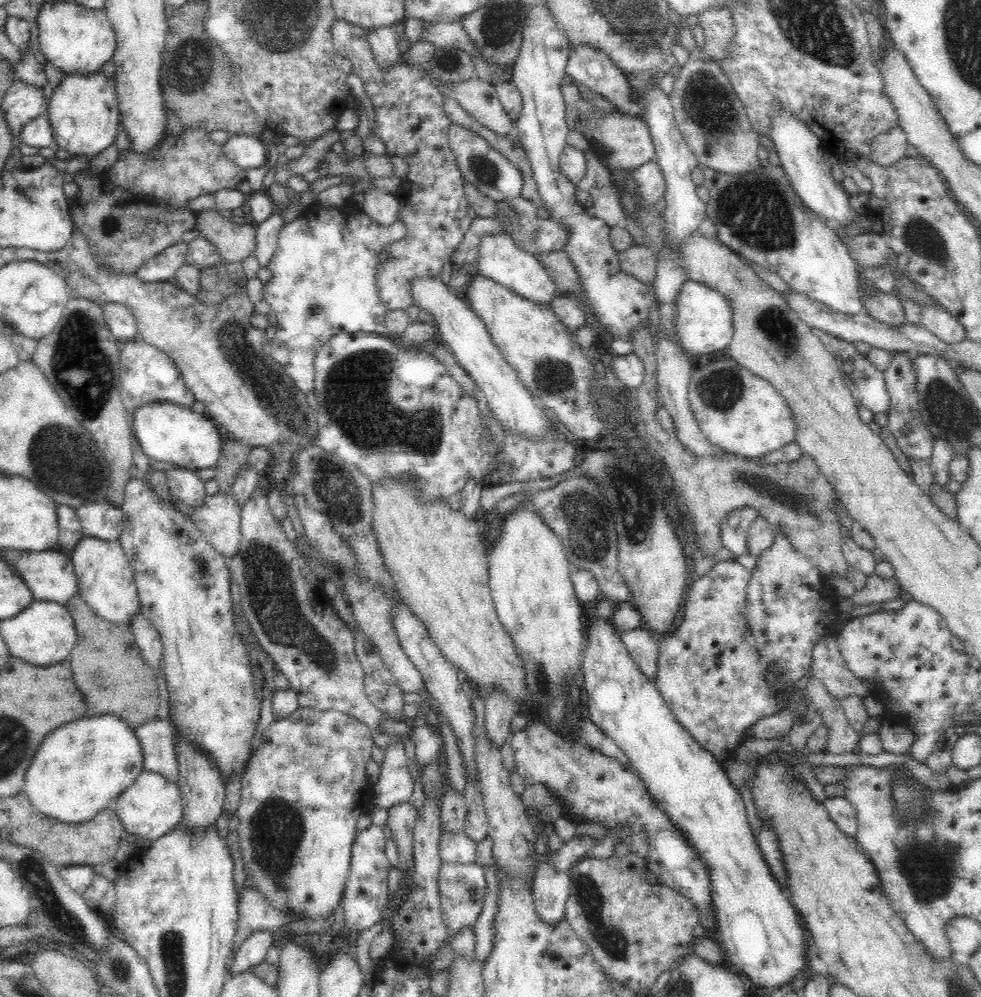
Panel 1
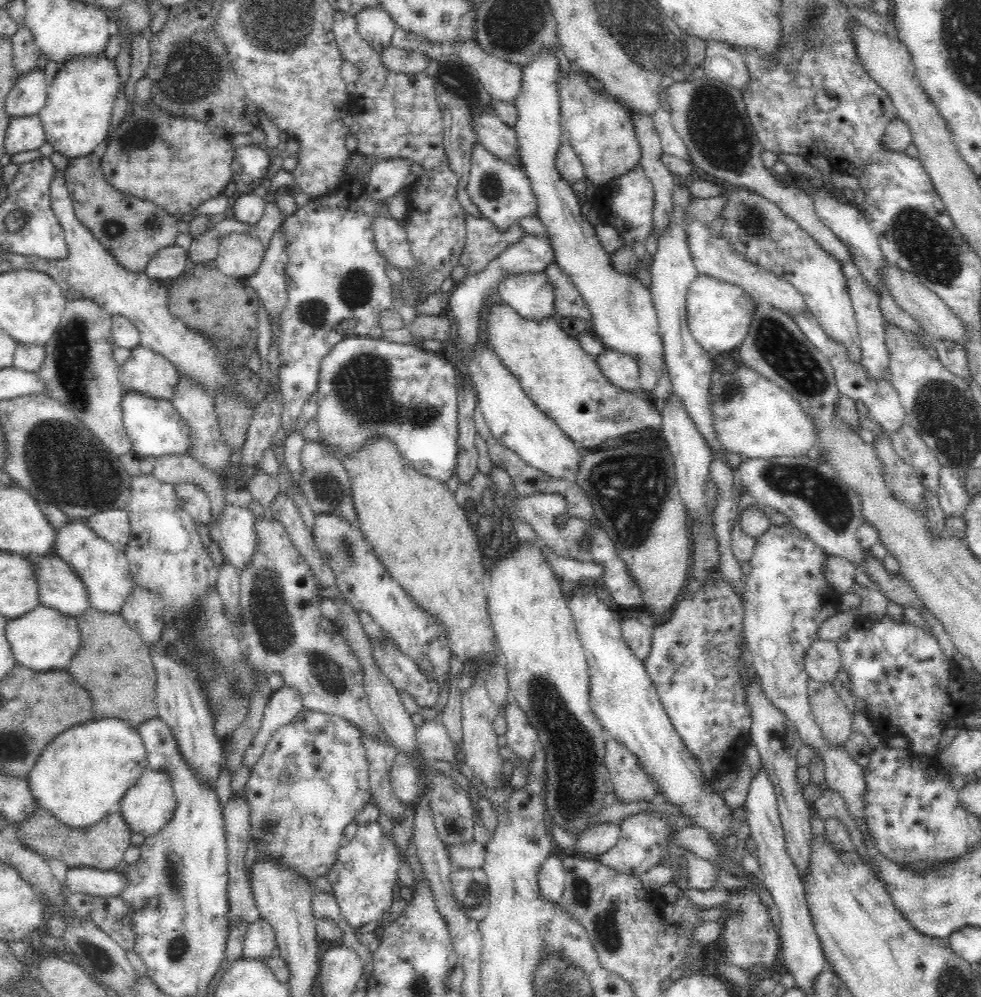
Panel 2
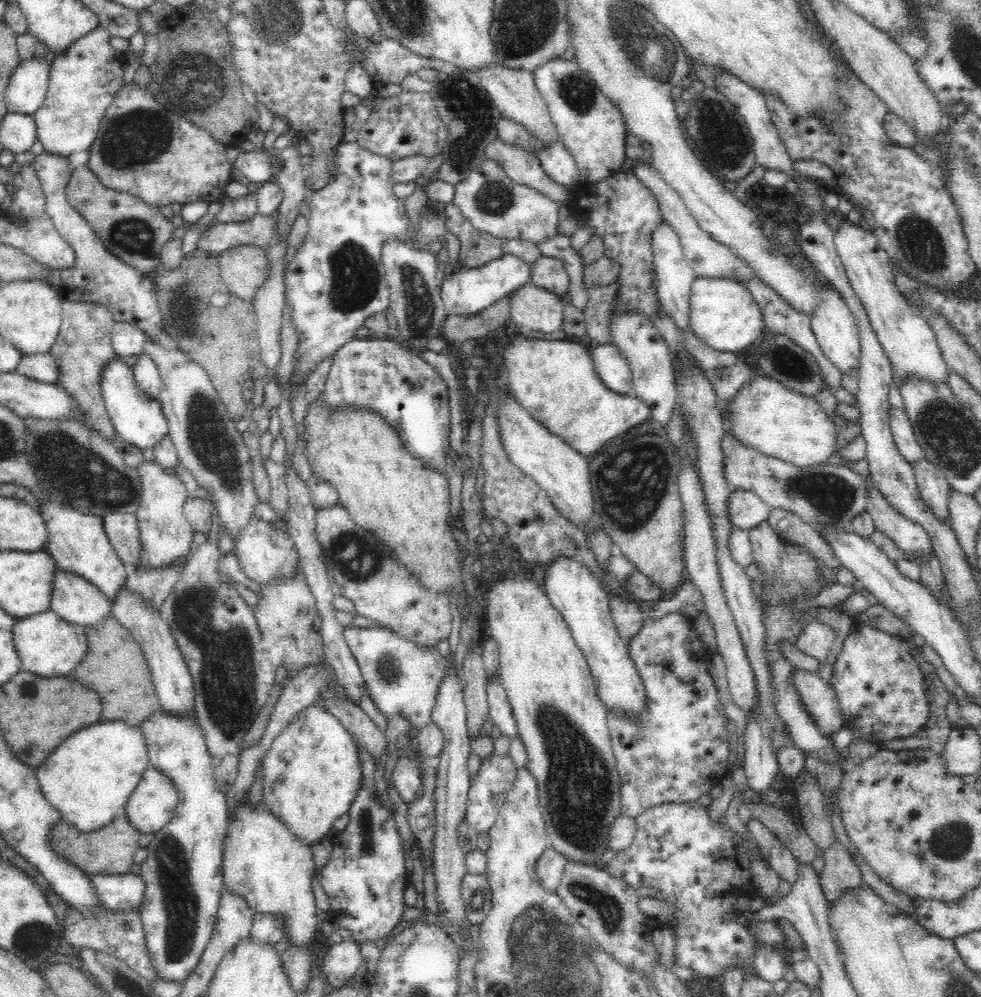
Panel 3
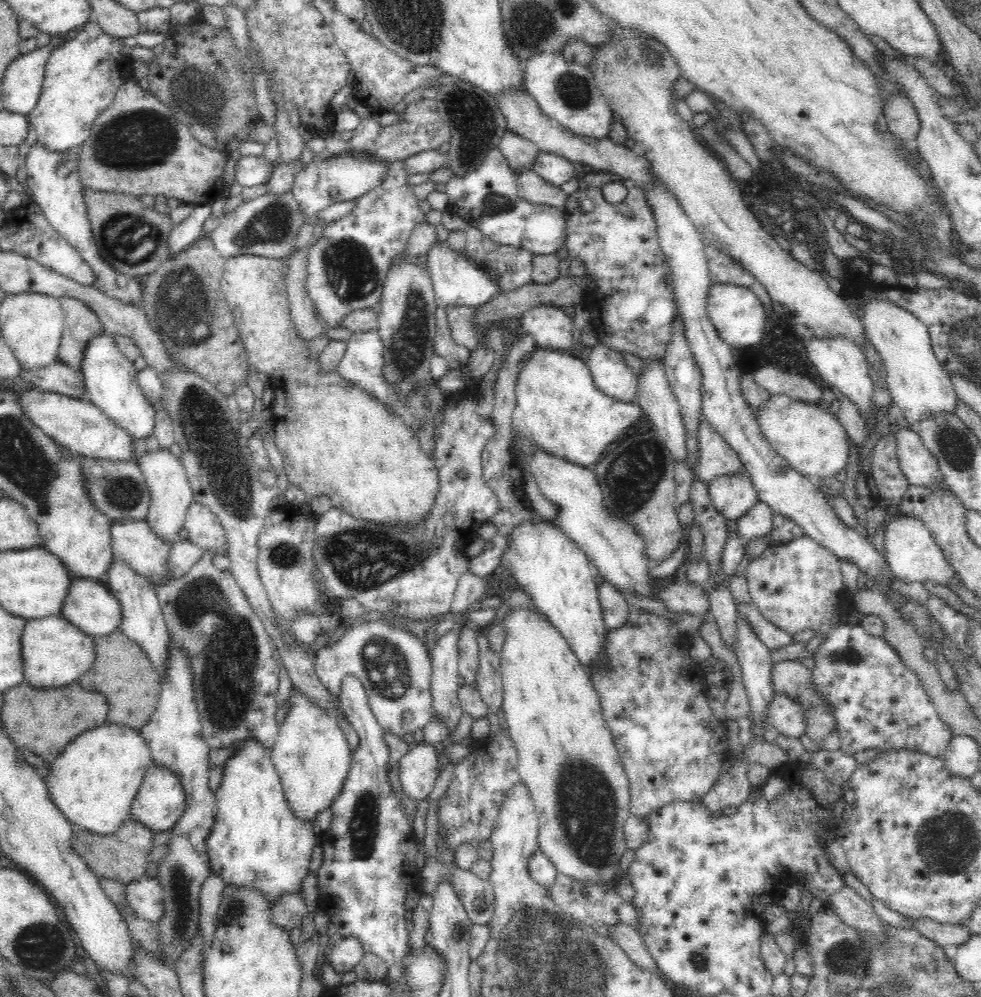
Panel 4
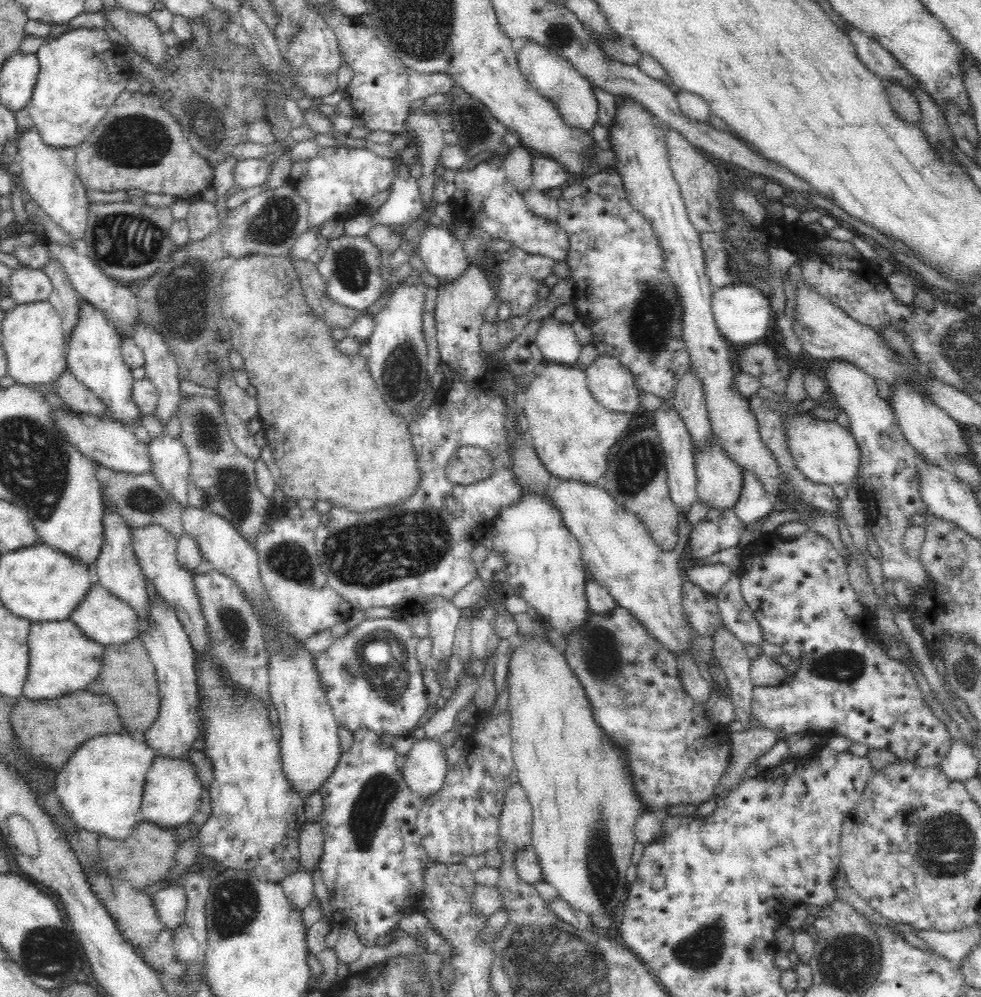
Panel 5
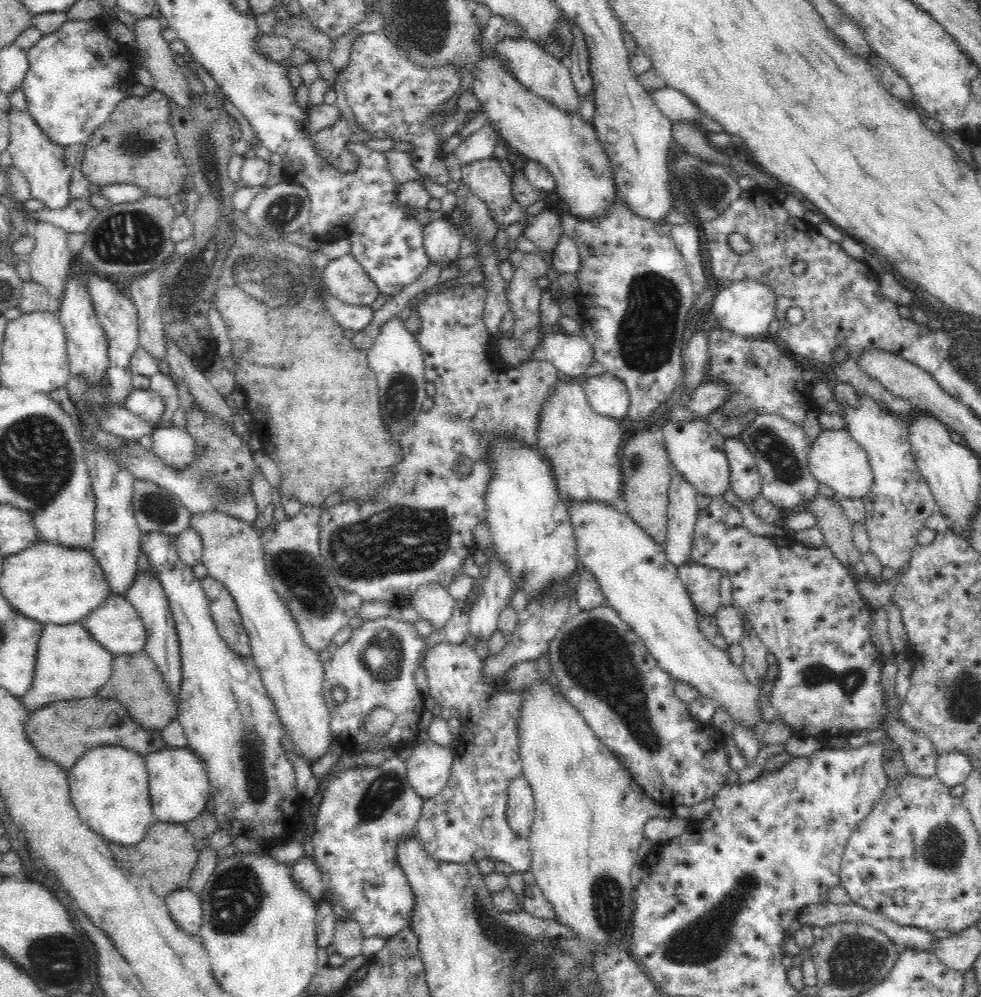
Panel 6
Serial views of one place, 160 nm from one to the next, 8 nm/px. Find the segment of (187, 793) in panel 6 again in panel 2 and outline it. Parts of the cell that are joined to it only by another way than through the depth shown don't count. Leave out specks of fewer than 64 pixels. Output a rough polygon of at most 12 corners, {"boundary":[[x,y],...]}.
{"boundary":[[149,767],[120,801],[132,833],[158,834],[177,800],[168,775]]}

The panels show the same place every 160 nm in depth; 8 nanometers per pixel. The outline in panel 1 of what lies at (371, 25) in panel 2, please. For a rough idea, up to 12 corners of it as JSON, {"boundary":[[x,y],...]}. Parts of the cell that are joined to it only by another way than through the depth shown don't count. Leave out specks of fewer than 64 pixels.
{"boundary":[[393,25],[366,33],[382,70],[400,63],[398,33]]}

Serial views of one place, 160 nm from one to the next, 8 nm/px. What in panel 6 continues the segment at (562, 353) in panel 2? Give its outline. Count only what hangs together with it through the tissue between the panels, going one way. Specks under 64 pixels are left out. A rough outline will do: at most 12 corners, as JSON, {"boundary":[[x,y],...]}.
{"boundary":[[560,379],[537,448],[565,501],[623,500],[618,420]]}

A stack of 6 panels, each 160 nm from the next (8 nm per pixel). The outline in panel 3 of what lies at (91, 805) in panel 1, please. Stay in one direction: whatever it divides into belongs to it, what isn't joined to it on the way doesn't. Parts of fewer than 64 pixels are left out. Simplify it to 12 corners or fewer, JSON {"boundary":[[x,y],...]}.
{"boundary":[[98,722],[35,769],[82,832],[103,829],[149,765],[144,733]]}

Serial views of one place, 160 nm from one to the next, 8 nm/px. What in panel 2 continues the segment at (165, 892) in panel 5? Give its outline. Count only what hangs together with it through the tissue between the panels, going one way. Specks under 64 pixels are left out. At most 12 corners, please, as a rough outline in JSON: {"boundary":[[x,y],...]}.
{"boundary":[[69,868],[67,893],[121,897],[125,873]]}

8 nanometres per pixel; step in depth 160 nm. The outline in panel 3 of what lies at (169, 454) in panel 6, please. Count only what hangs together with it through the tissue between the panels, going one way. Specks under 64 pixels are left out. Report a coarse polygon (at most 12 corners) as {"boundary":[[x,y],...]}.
{"boundary":[[144,460],[140,567],[191,556],[176,472]]}

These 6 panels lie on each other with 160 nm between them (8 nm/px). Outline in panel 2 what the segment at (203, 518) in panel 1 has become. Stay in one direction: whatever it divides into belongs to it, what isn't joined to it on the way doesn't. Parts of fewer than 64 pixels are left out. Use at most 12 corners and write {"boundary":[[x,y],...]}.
{"boundary":[[225,506],[211,540],[238,570],[258,548],[249,508]]}

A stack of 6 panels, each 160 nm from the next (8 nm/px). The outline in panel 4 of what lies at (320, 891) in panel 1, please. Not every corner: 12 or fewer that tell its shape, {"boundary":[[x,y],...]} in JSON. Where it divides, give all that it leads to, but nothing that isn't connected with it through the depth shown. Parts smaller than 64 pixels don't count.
{"boundary":[[295,686],[272,746],[290,810],[312,823],[340,794],[351,749]]}

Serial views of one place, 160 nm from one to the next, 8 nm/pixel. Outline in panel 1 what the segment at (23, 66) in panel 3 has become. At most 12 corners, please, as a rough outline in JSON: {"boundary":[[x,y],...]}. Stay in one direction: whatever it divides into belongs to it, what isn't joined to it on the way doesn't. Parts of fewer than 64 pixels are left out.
{"boundary":[[20,79],[7,88],[1,109],[14,146],[23,124],[45,112],[43,87]]}

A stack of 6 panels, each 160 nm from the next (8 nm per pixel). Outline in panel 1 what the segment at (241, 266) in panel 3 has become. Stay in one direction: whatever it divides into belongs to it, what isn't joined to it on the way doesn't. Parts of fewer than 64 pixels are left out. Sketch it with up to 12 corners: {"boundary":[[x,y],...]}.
{"boundary":[[216,208],[197,211],[194,230],[222,264],[255,253],[254,224],[232,223]]}

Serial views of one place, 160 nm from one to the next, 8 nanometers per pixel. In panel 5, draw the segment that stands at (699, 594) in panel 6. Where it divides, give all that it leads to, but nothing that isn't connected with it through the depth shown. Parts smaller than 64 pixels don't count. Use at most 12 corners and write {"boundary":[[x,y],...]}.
{"boundary":[[696,563],[685,580],[717,596],[731,575],[726,565]]}

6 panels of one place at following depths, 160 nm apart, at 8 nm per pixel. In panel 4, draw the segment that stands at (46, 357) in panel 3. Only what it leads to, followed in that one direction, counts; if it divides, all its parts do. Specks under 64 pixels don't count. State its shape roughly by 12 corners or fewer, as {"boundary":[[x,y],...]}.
{"boundary":[[60,361],[19,376],[47,392],[89,398],[81,373]]}

